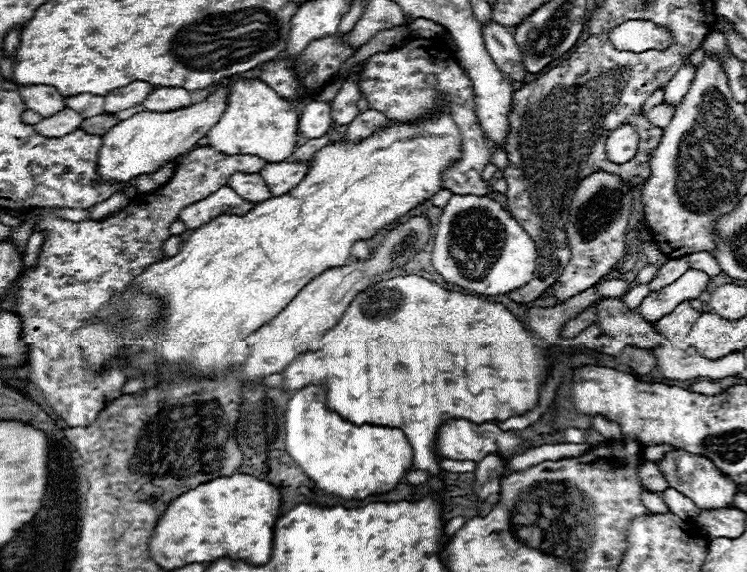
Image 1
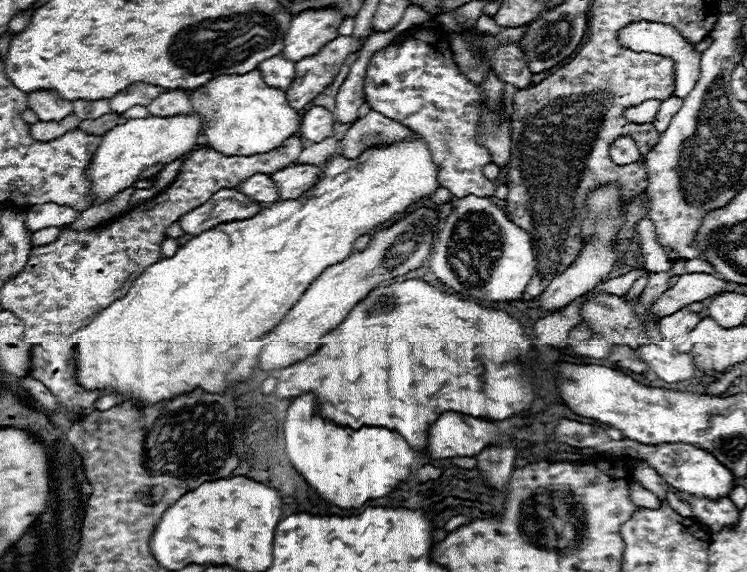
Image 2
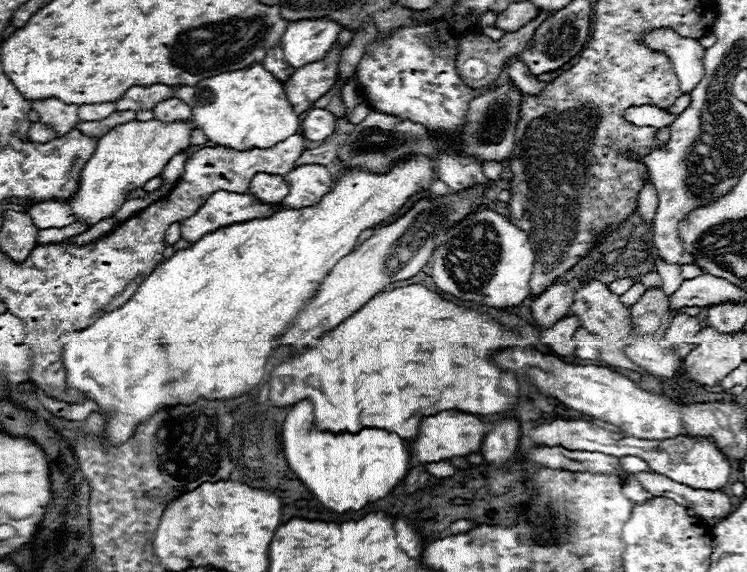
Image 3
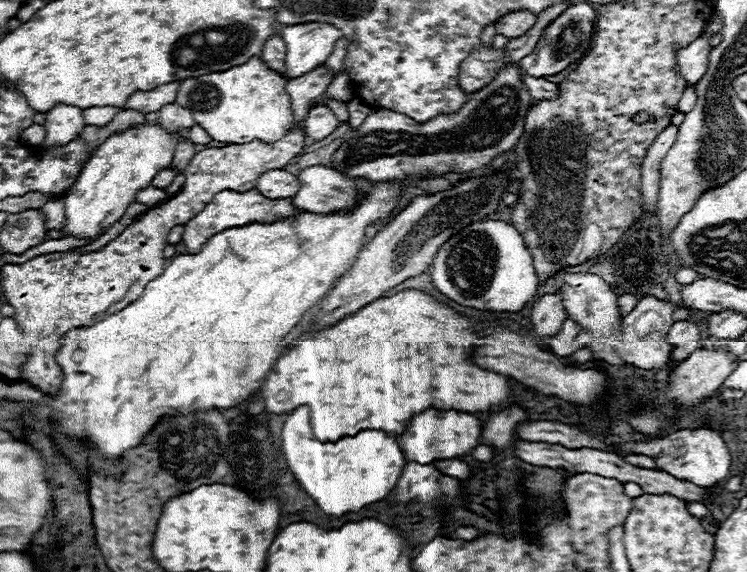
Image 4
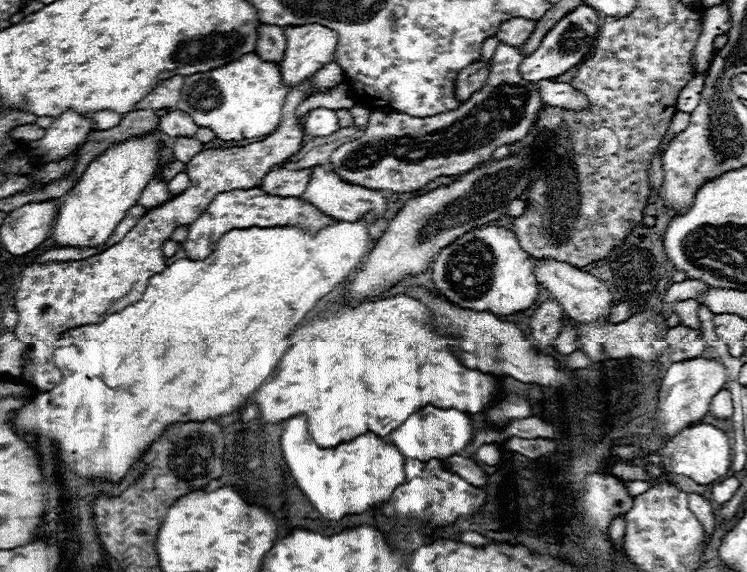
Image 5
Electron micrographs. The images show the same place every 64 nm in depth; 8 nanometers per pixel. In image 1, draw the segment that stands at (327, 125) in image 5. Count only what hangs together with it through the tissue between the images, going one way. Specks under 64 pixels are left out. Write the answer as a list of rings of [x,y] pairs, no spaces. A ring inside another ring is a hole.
[[[310,102],[300,116],[298,132],[306,138],[322,138],[332,126],[330,106],[326,102]]]

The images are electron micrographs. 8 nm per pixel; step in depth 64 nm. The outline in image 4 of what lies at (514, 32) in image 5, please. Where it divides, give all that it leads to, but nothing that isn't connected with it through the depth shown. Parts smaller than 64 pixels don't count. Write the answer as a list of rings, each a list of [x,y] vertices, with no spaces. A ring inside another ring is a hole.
[[[520,10],[520,12],[514,12],[514,14],[508,14],[506,18],[500,18],[496,22],[496,32],[506,36],[506,38],[518,38],[522,34],[526,34],[536,22],[536,16],[526,12],[526,10]]]

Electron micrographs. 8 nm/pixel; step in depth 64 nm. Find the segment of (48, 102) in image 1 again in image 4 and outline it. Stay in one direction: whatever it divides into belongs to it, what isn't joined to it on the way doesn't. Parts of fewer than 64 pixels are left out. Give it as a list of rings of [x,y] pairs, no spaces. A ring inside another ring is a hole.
[[[56,106],[46,114],[46,140],[36,148],[66,146],[82,134],[84,126],[86,122],[82,118],[82,110],[76,106]]]

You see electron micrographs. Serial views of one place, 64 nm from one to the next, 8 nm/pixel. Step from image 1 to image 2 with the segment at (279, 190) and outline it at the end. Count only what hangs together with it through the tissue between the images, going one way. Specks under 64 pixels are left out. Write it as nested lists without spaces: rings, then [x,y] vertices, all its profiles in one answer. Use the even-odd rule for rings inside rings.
[[[296,164],[270,176],[274,178],[274,182],[278,182],[278,186],[282,186],[282,200],[296,200],[318,182],[320,172],[322,170],[318,166]]]

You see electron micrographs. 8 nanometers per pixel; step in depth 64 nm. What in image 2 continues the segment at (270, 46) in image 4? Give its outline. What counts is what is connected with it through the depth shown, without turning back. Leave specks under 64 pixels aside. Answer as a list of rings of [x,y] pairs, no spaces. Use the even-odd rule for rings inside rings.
[[[278,56],[268,58],[266,62],[260,62],[258,68],[264,74],[264,80],[270,86],[278,86],[280,90],[286,90],[286,86],[290,86],[292,78],[294,78],[294,62]]]

